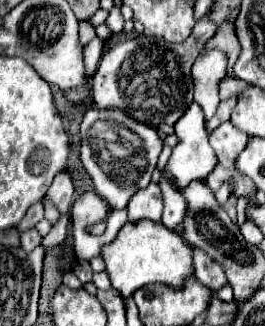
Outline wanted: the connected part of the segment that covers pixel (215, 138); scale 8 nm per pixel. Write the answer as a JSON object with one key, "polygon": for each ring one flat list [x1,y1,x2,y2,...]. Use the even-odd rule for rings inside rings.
{"polygon":[[231,122,221,124,219,128,215,128,209,134,209,144,213,146,213,150,217,154,217,166,209,174,205,184,213,192,223,184,223,180,233,178,233,174,235,174,233,162,241,154,241,150,247,146,247,140,249,140,249,136,245,136,241,130,237,130,237,126,233,126]]}

